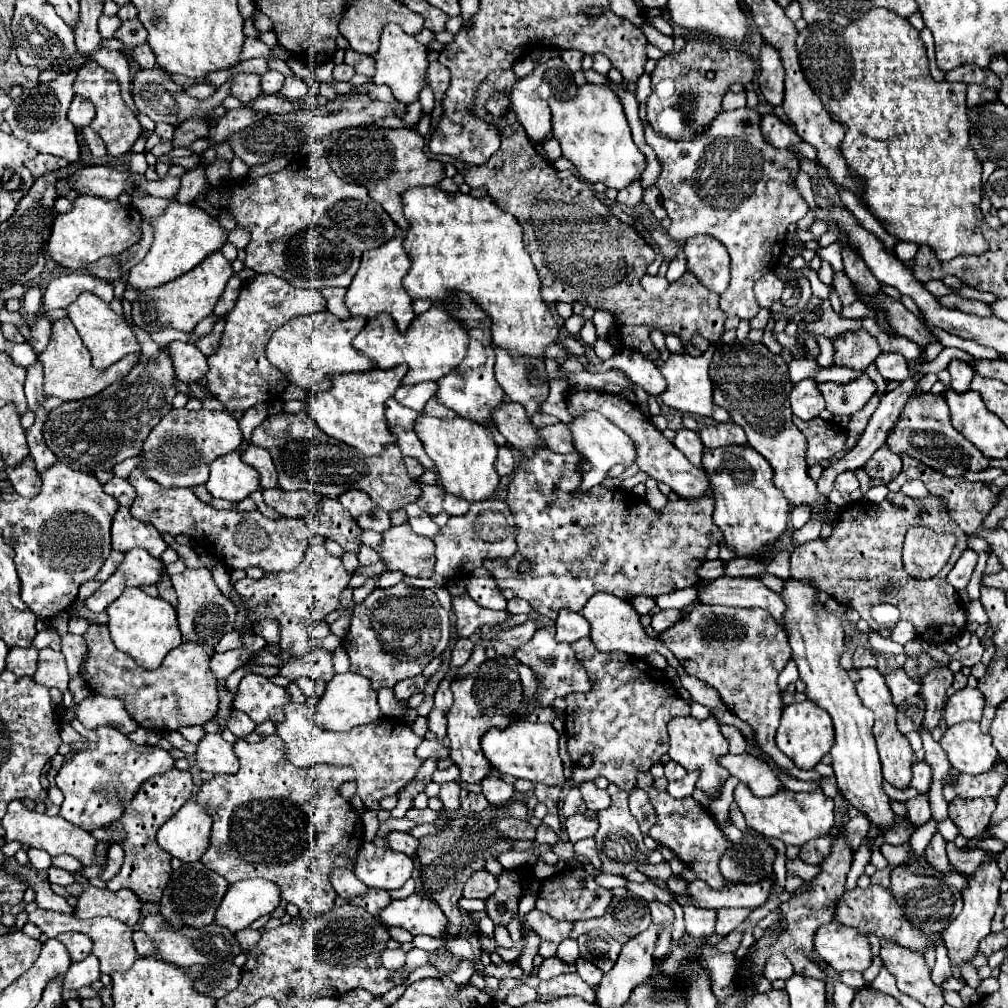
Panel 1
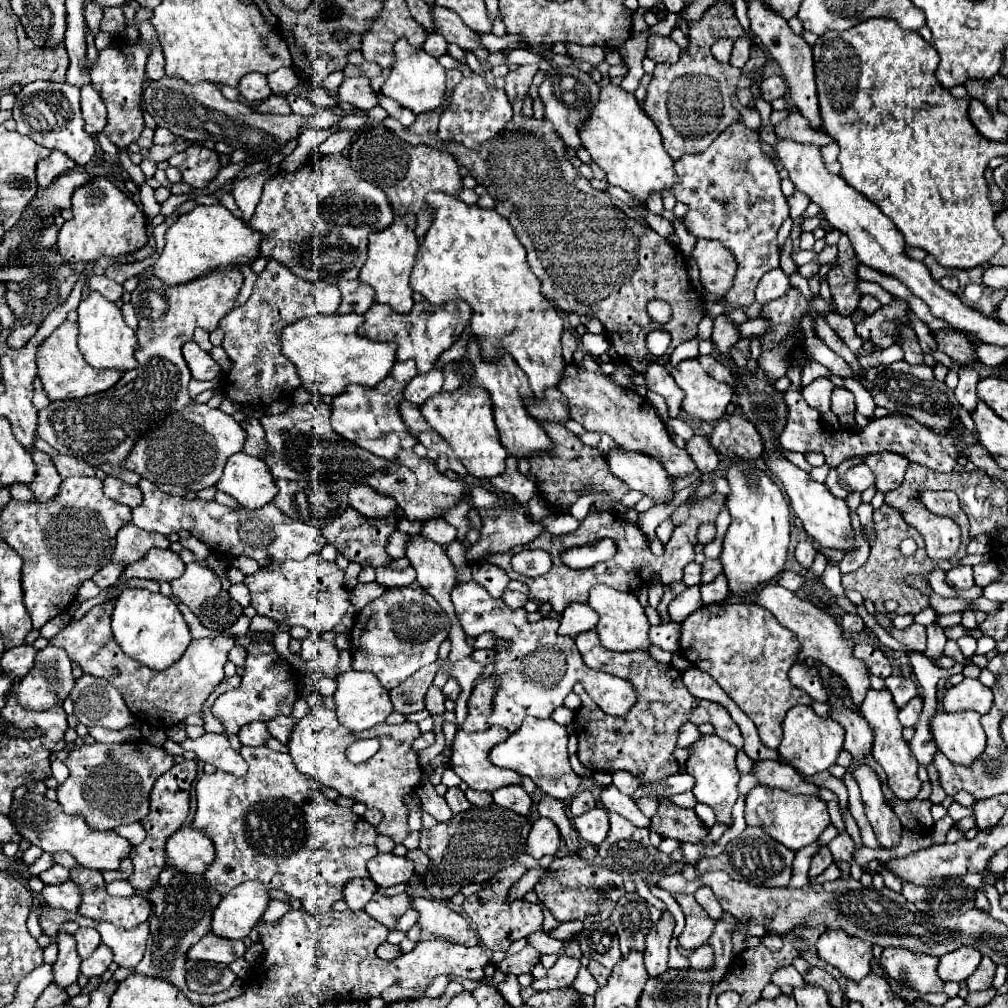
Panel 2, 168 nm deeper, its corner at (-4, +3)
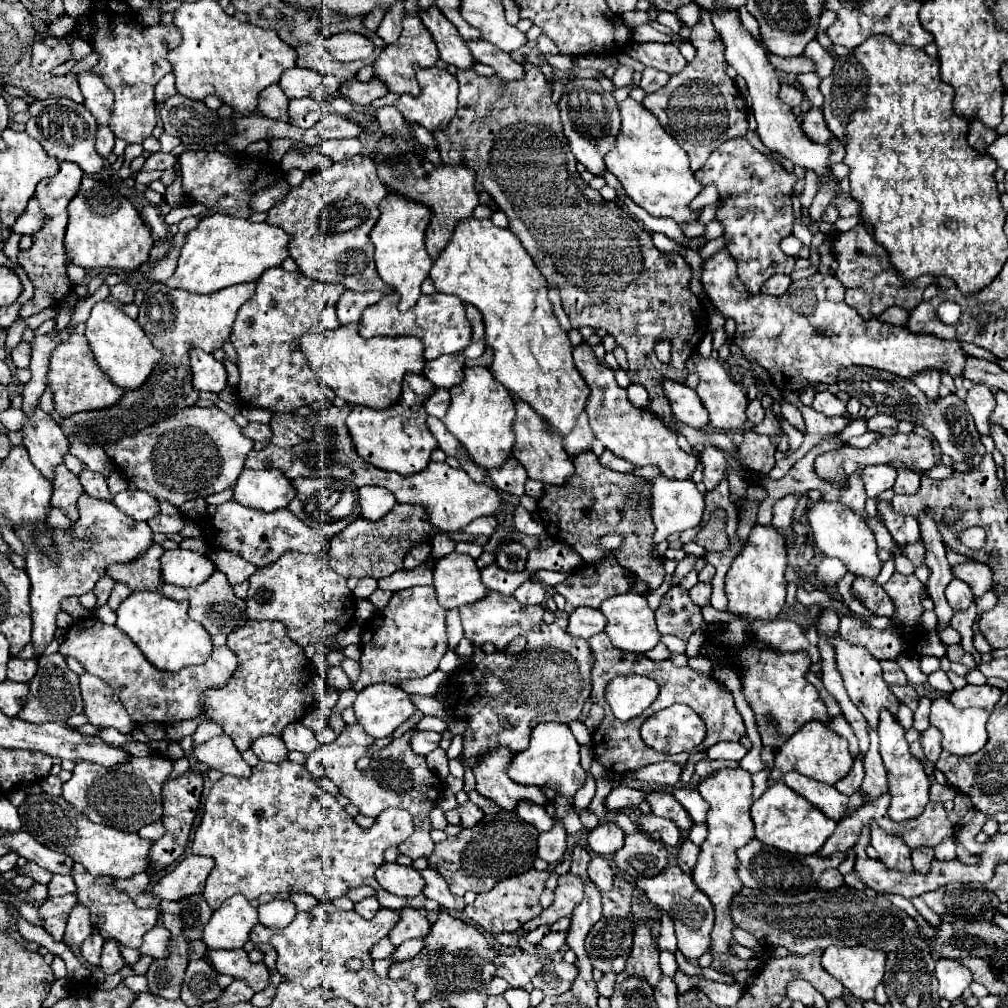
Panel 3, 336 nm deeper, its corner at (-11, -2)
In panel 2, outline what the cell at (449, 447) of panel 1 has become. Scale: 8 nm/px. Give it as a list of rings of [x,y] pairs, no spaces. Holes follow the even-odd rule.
[[[463,387],[455,389],[453,393],[441,391],[421,405],[421,415],[449,443],[449,447],[471,477],[489,479],[505,469],[507,453],[493,423],[493,407],[485,389]]]

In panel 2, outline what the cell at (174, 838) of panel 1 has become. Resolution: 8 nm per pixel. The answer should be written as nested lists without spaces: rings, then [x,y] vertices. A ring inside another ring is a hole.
[[[193,825],[179,827],[167,839],[165,849],[169,865],[185,873],[205,873],[215,857],[211,839]]]

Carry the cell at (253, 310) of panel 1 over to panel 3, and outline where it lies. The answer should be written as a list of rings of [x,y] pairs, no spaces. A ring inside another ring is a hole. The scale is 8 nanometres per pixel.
[[[268,268],[256,280],[256,292],[240,306],[230,336],[238,352],[238,396],[244,404],[270,412],[294,412],[324,398],[316,374],[312,374],[312,368],[304,362],[304,354],[300,354],[298,342],[304,332],[326,332],[340,326],[336,302],[344,290],[344,286],[316,282],[282,268]]]

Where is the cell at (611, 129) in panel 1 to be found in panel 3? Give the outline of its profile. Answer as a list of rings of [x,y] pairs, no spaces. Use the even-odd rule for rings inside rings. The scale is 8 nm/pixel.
[[[626,98],[618,104],[618,108],[622,116],[622,132],[618,136],[616,150],[606,154],[608,170],[622,182],[626,194],[648,214],[658,218],[672,218],[680,226],[696,222],[700,210],[690,210],[690,202],[704,188],[704,184],[694,178],[688,154],[672,136],[668,136],[658,118],[644,110],[642,104]]]

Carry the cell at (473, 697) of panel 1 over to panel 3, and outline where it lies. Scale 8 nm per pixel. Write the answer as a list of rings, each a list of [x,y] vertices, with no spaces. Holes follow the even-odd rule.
[[[496,748],[484,754],[478,766],[472,768],[476,776],[476,790],[504,810],[514,810],[522,800],[544,804],[546,796],[538,786],[520,786],[508,778],[506,770],[512,762],[512,756],[514,754],[508,748]]]

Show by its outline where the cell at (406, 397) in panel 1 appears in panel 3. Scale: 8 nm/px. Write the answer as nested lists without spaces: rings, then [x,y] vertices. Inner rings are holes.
[[[436,390],[428,400],[426,400],[426,412],[430,416],[436,416],[442,420],[444,412],[448,410],[448,402],[450,402],[450,392],[448,390]]]

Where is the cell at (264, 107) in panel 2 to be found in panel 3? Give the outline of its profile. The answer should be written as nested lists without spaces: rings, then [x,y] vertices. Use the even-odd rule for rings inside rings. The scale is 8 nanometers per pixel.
[[[312,96],[308,98],[300,98],[300,100],[290,100],[288,106],[288,114],[294,126],[300,128],[312,128],[322,116],[324,116],[324,104],[314,100]]]

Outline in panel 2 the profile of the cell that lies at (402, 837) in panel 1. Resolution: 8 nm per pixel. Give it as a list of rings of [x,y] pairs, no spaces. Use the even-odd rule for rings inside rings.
[[[411,849],[411,851],[407,851],[407,857],[415,861],[415,871],[423,877],[425,871],[427,871],[427,865],[429,865],[427,855],[425,855],[421,849]]]

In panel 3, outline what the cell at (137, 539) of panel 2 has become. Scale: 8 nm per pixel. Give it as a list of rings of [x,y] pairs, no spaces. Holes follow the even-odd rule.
[[[154,544],[146,550],[138,560],[130,564],[112,564],[106,570],[114,582],[122,582],[132,590],[158,590],[162,586],[162,570],[160,570],[160,556],[164,548]]]

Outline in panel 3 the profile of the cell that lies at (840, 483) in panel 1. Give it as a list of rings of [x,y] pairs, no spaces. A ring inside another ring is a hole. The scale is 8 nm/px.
[[[884,464],[884,466],[866,466],[860,472],[864,486],[866,486],[866,494],[868,498],[876,498],[878,494],[882,494],[884,490],[890,490],[894,486],[896,480],[896,468],[892,464]]]

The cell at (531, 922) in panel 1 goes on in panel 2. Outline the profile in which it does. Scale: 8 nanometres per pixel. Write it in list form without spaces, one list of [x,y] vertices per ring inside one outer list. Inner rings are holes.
[[[511,865],[507,869],[501,869],[499,873],[495,873],[491,877],[487,889],[467,897],[463,903],[463,911],[471,919],[481,943],[491,951],[507,951],[513,941],[529,937],[531,933],[535,933],[543,927],[541,905],[531,905],[525,901],[515,901],[511,905],[505,905],[505,897],[507,897],[509,887],[513,885],[513,879],[519,879],[525,871],[527,871],[527,867],[523,867],[523,865]]]

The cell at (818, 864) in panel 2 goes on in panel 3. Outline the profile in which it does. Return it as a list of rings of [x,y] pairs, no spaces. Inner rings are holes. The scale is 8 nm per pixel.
[[[826,870],[820,876],[820,882],[818,882],[820,890],[838,890],[840,886],[844,886],[844,876],[838,870]]]

